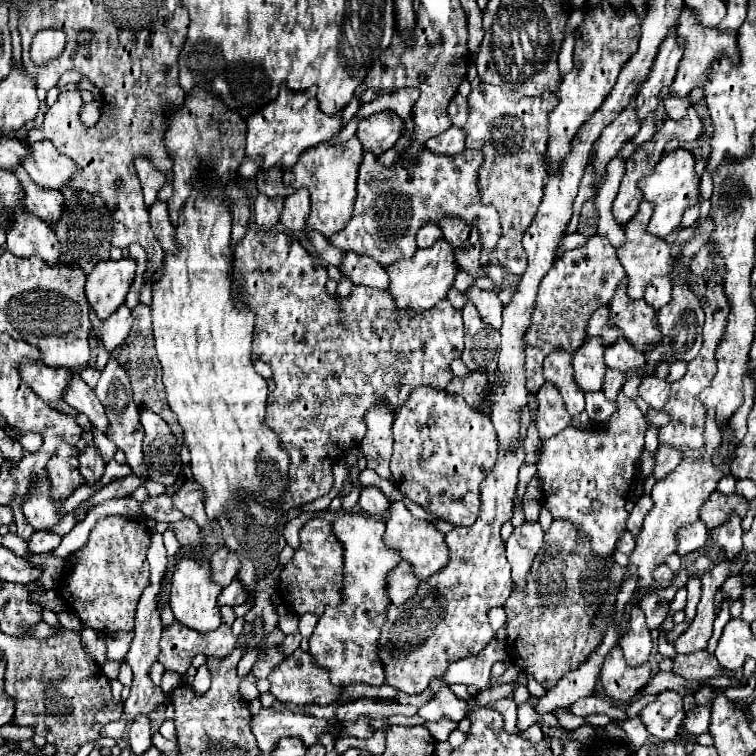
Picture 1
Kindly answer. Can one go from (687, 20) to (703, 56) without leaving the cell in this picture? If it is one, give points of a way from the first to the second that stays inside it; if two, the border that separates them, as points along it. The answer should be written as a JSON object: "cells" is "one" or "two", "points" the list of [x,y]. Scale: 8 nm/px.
{"cells":"one","points":[[692,30]]}

